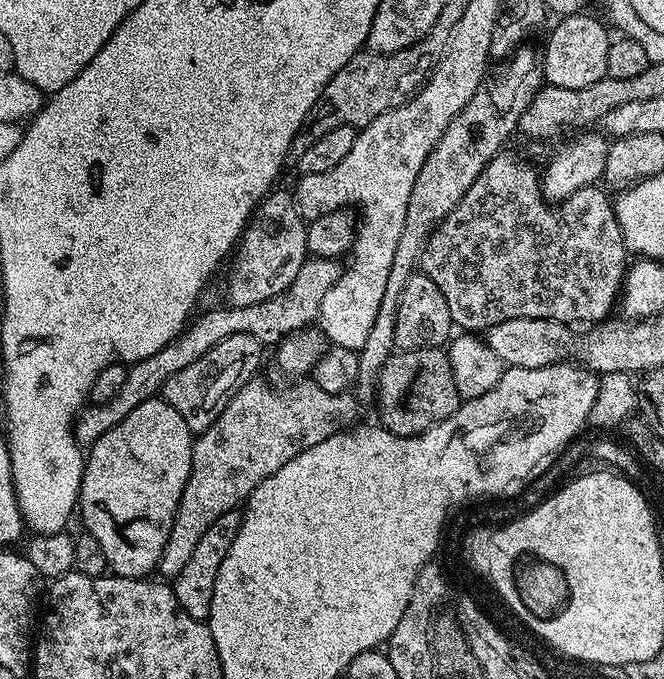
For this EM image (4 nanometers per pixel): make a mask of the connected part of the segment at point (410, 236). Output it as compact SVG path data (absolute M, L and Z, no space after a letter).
M509 63L504 76L500 76L492 85L489 83L482 94L470 98L470 102L455 120L451 127L442 134L436 149L422 166L410 192L410 202L406 206L406 222L402 229L398 246L395 247L393 266L386 280L386 290L383 291L382 304L378 314L398 314L398 304L406 284L412 276L417 275L420 260L428 246L428 240L444 219L455 210L460 199L470 190L470 186L484 173L484 167L501 155L504 143L520 127L520 119L530 106L530 102L542 87L542 76L539 71L527 72L522 63Z

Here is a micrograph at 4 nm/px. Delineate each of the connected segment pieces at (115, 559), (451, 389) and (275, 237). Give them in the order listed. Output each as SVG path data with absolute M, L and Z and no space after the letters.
M153 398L143 400L134 410L130 410L130 414L126 414L126 418L122 418L122 422L118 422L118 426L106 430L106 434L102 434L102 438L95 440L87 449L84 477L79 488L78 515L80 514L81 518L84 519L83 527L91 532L94 538L98 538L98 543L102 545L102 550L108 559L108 567L115 575L144 578L149 575L147 572L151 568L153 571L159 565L160 556L168 545L168 535L176 517L176 503L182 498L182 490L188 481L188 467L192 465L193 443L194 434L186 426L186 422L182 422L182 414L178 414L178 410L174 410L174 406L170 406L163 398Z
M441 348L409 349L388 361L378 382L382 398L383 427L400 437L416 436L456 413L461 406L453 370Z
M273 190L258 206L250 225L242 234L236 258L236 266L232 270L232 281L228 284L228 292L232 295L231 303L237 308L254 306L258 302L266 302L278 294L287 292L294 278L298 278L298 270L306 262L307 250L306 217L293 193Z

